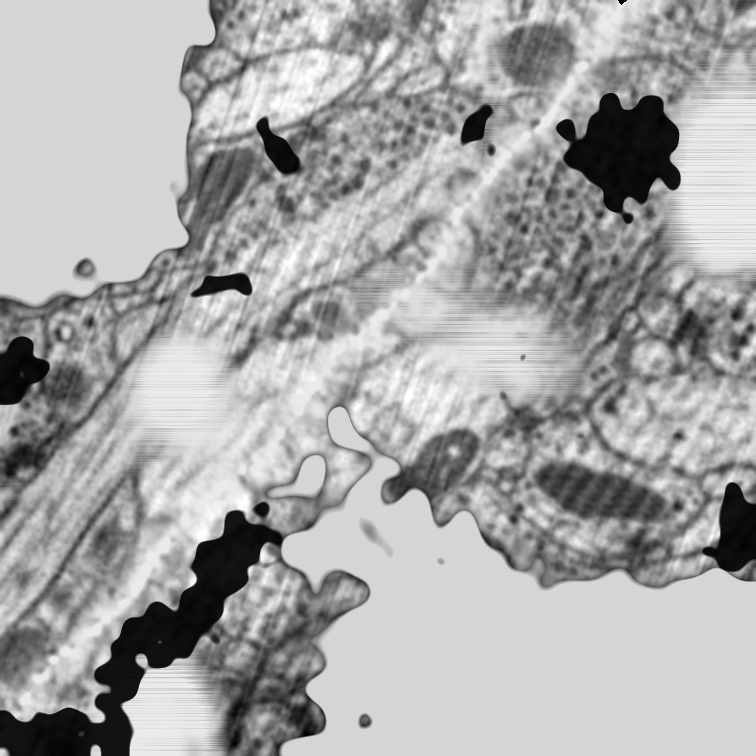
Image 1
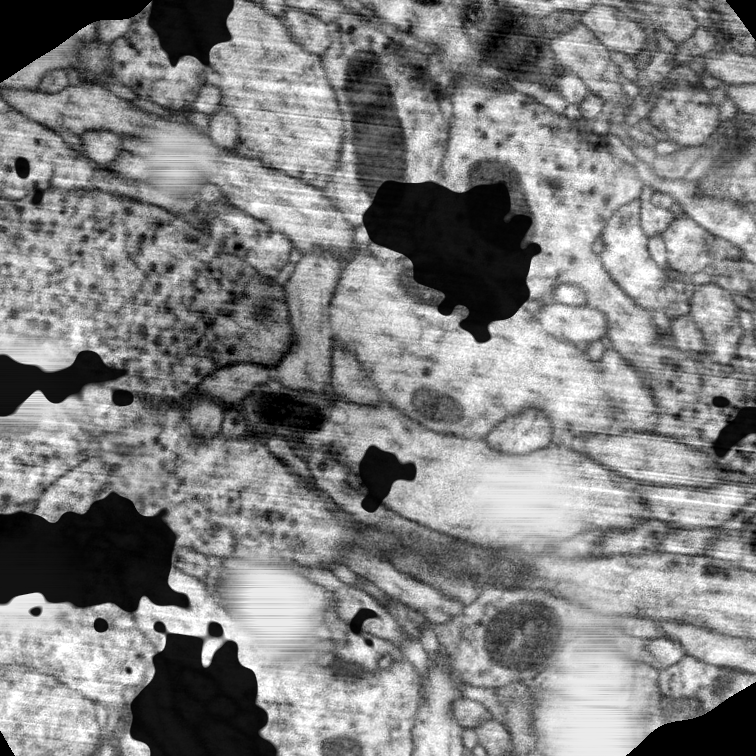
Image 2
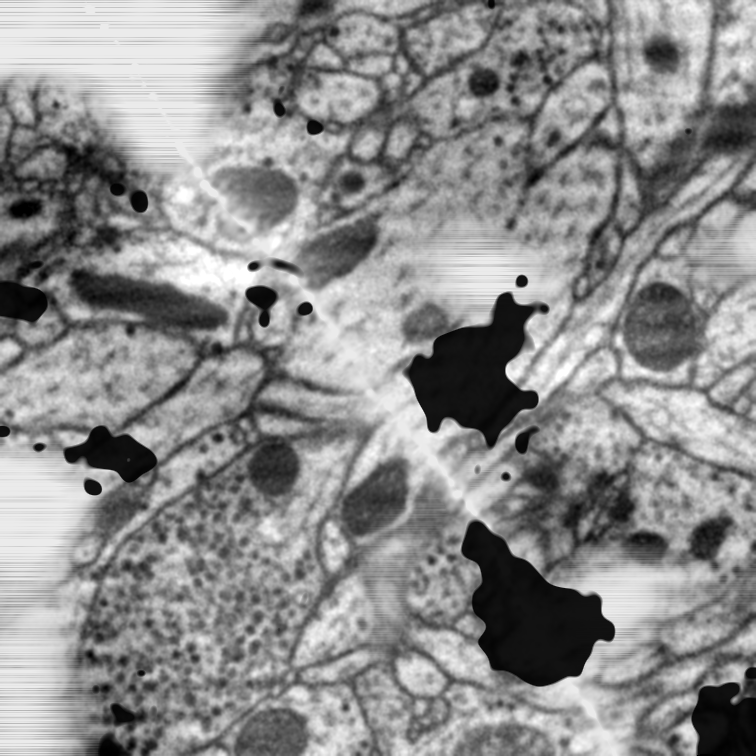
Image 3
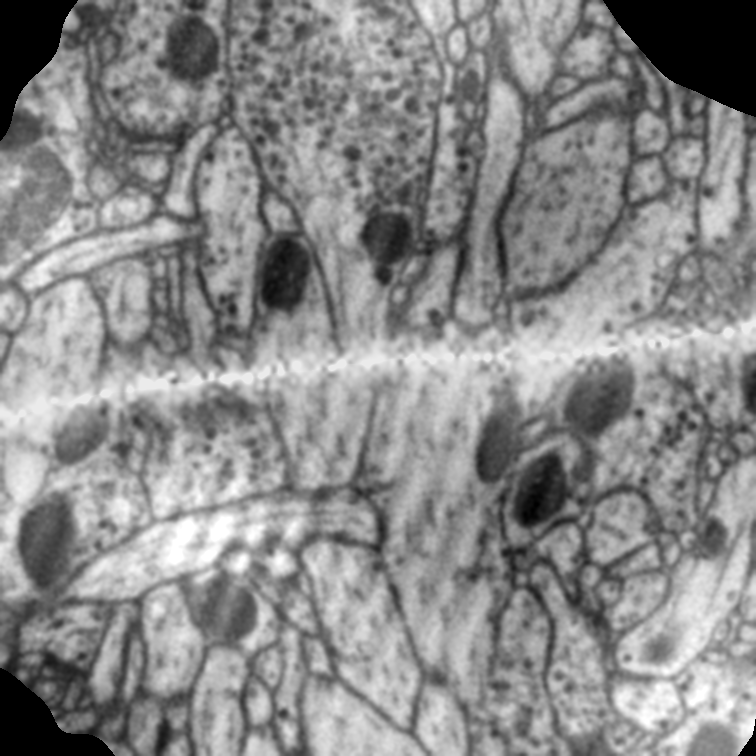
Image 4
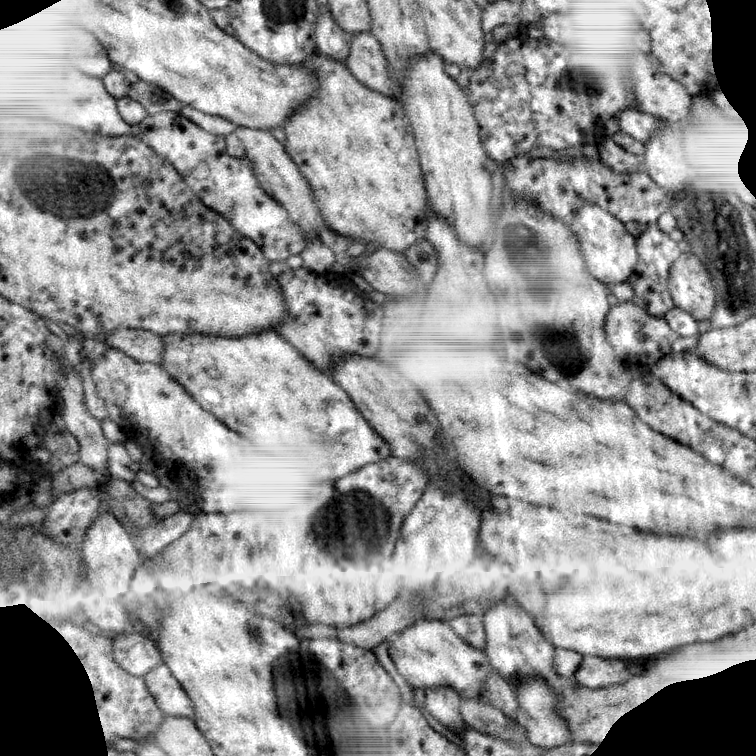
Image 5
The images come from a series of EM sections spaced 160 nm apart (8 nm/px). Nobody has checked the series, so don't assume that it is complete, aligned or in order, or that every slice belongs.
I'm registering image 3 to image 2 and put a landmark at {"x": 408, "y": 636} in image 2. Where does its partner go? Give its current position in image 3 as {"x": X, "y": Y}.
{"x": 624, "y": 435}

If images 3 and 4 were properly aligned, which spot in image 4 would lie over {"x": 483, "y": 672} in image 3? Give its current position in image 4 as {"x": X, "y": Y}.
{"x": 92, "y": 251}

